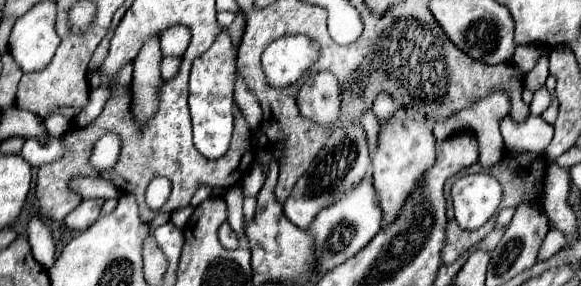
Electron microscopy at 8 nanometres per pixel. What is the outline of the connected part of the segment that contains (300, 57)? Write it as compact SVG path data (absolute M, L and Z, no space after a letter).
M283 36L265 48L263 66L267 68L267 82L279 90L289 88L313 68L317 58L319 44L309 36Z

